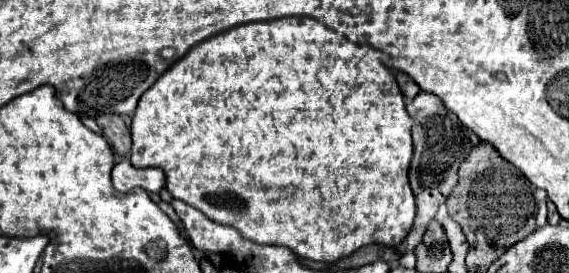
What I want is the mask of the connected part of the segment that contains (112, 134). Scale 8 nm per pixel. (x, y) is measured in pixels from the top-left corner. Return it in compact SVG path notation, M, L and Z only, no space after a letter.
M100 114L96 118L96 124L102 128L102 134L110 142L114 152L120 156L128 156L132 140L130 140L130 130L126 128L124 120L118 114Z

